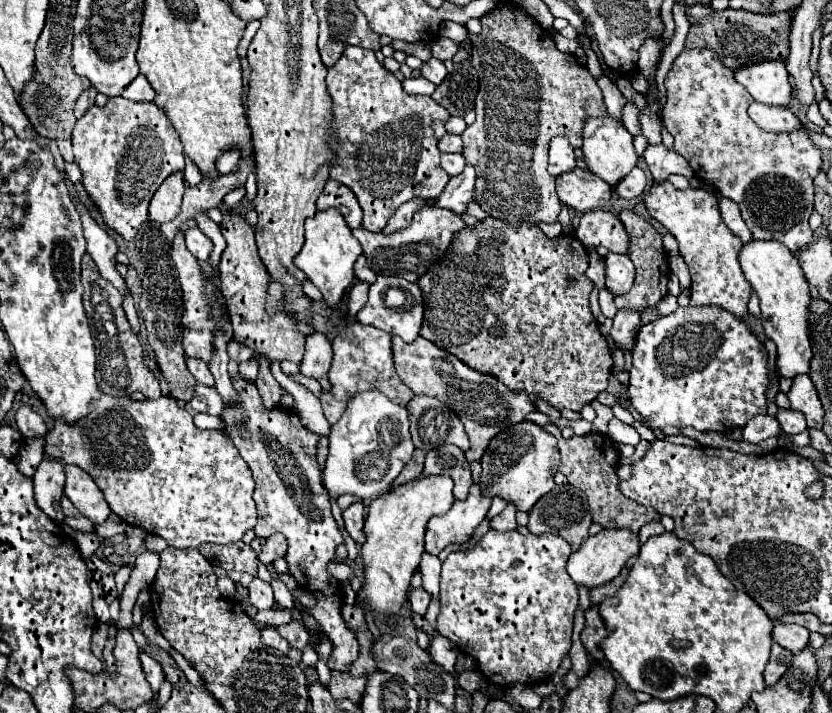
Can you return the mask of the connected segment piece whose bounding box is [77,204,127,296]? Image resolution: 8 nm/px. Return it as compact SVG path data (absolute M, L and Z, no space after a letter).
M77 204L77 210L83 220L83 230L85 230L85 240L87 240L87 254L93 258L93 262L99 268L99 274L109 280L123 296L127 294L127 284L121 278L121 274L115 270L115 254L117 254L117 244L115 240L105 232L103 226L99 226L89 212Z

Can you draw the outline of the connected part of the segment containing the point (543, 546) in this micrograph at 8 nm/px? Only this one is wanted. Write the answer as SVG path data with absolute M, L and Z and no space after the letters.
M489 530L475 548L449 554L441 568L439 634L471 654L483 676L499 688L509 688L517 682L533 686L541 680L549 680L571 648L573 614L579 606L577 586L567 578L565 570L569 554L569 544L555 534L523 536L519 532L495 530Z

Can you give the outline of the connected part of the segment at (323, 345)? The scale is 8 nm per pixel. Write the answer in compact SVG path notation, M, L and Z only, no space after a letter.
M313 332L311 336L307 336L301 374L309 378L319 378L329 372L331 362L333 362L331 340L323 332Z

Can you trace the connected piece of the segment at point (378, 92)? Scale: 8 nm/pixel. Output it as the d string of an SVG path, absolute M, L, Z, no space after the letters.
M347 46L345 52L343 52L343 56L339 58L339 62L329 70L329 74L327 74L327 90L329 90L329 96L331 96L331 100L333 100L333 116L331 116L331 130L329 130L329 148L331 148L331 150L335 152L335 156L337 156L337 160L333 162L333 166L331 166L331 170L329 170L329 178L339 180L339 182L343 182L347 188L353 190L353 194L357 196L357 200L359 200L359 204L361 204L361 208L363 208L363 228L367 228L367 230L371 230L371 232L381 232L383 226L387 226L387 220L391 218L391 214L393 214L403 202L407 202L407 200L411 200L411 198L423 198L423 200L437 200L437 198L439 198L439 194L443 192L445 184L449 182L449 176L447 176L447 172L439 166L437 138L433 136L431 122L437 120L437 118L443 120L443 122L447 122L449 112L447 112L443 106L439 106L431 96L409 96L409 94L405 94L403 88L401 88L401 82L399 82L383 64L377 62L375 52L373 52L373 50L359 48L359 46Z

